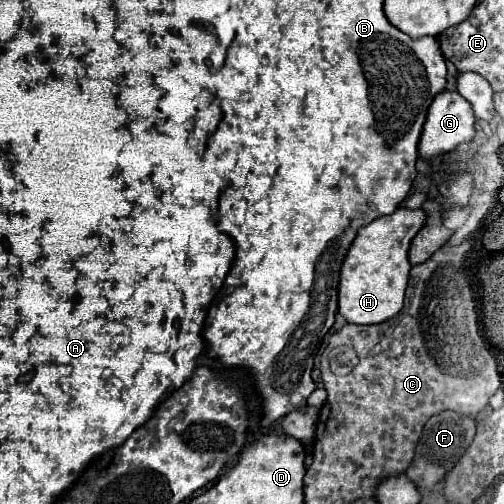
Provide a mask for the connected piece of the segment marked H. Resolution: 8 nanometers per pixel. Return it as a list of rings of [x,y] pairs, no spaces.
[[[397,208],[393,214],[375,218],[375,222],[359,230],[347,250],[339,278],[339,314],[349,324],[381,324],[403,308],[411,270],[407,250],[413,236],[423,228],[425,218],[421,208]]]

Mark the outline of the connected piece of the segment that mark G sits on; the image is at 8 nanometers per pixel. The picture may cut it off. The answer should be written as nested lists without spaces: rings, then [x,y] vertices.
[[[443,90],[435,96],[435,100],[431,102],[431,108],[427,110],[427,120],[423,124],[423,132],[419,140],[419,154],[423,158],[431,158],[441,152],[451,152],[461,142],[471,142],[473,136],[475,136],[475,114],[471,104],[457,92]]]

